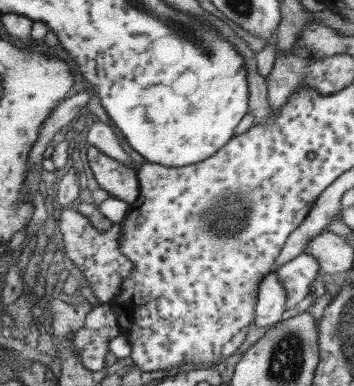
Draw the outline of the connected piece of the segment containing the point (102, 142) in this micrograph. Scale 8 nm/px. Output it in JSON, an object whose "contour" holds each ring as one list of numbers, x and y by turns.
{"contour":[[97,120,88,131,86,138,90,147,98,148,103,154,110,155,111,158,130,166,131,169,139,169,139,163,135,163,133,158,123,150,115,130,109,124]]}

